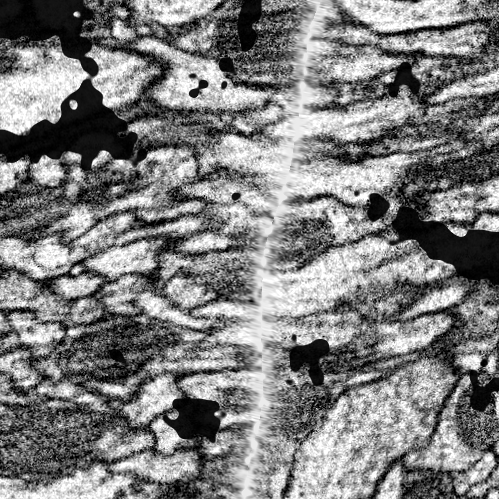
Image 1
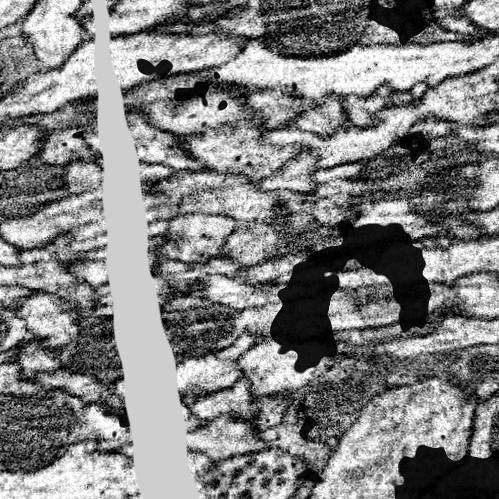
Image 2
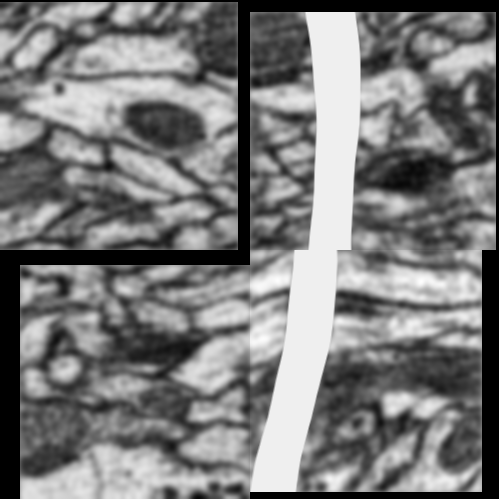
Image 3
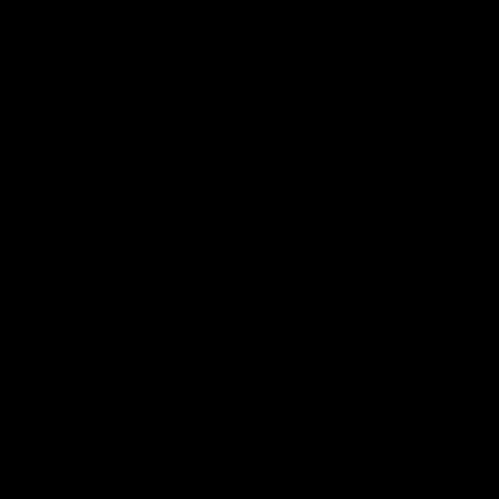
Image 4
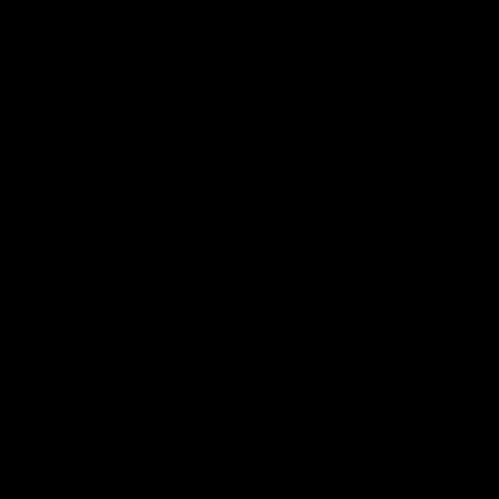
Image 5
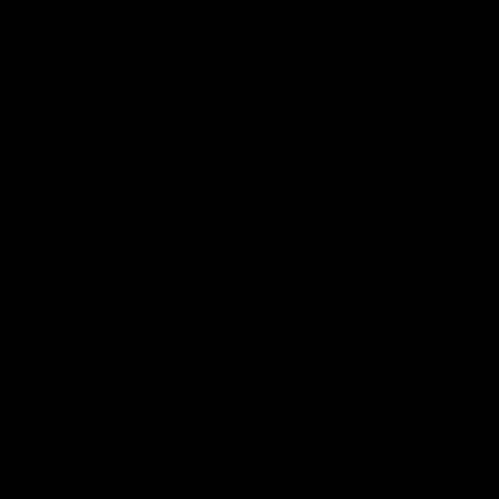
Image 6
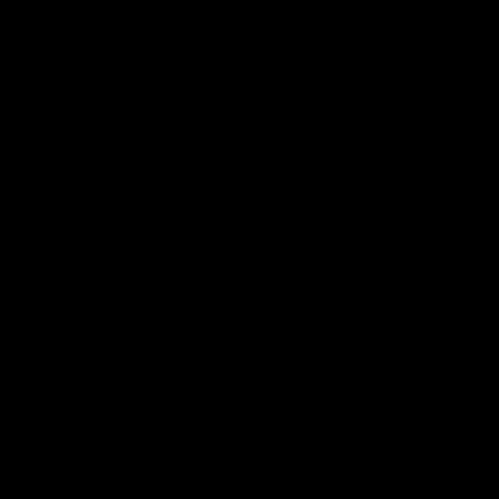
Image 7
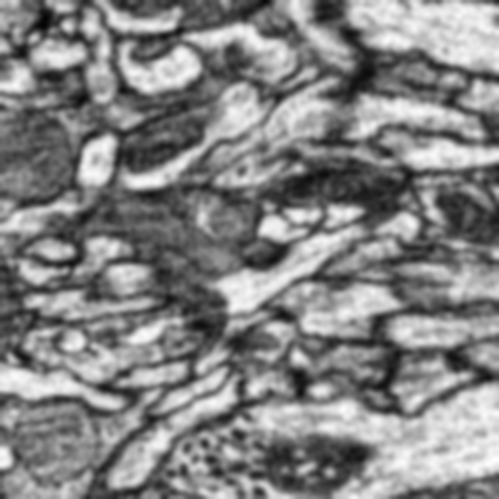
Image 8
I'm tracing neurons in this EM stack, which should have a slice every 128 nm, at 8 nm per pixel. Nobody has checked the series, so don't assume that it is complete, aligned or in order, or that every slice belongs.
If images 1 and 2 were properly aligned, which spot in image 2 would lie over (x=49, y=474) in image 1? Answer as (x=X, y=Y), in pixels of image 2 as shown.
(x=19, y=467)

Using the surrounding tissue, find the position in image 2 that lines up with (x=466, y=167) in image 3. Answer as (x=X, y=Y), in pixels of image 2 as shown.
(x=474, y=150)

